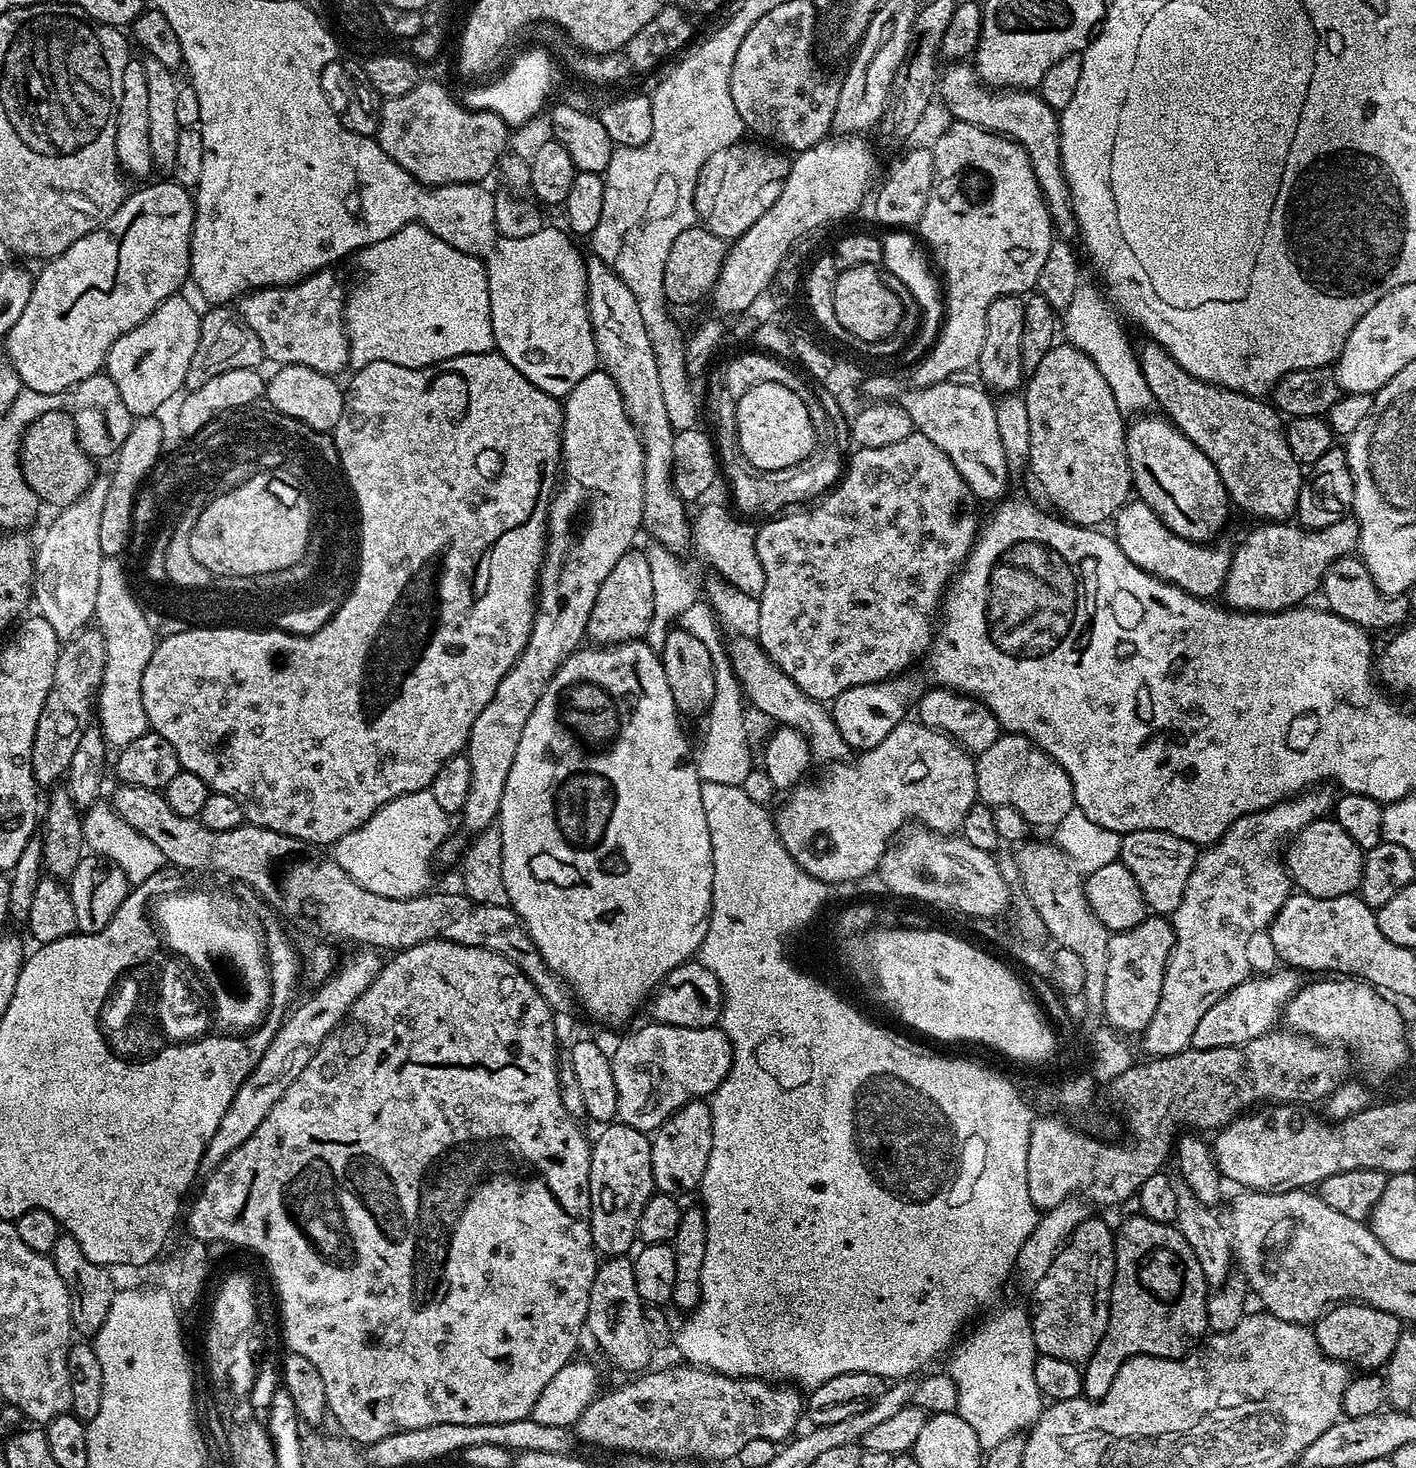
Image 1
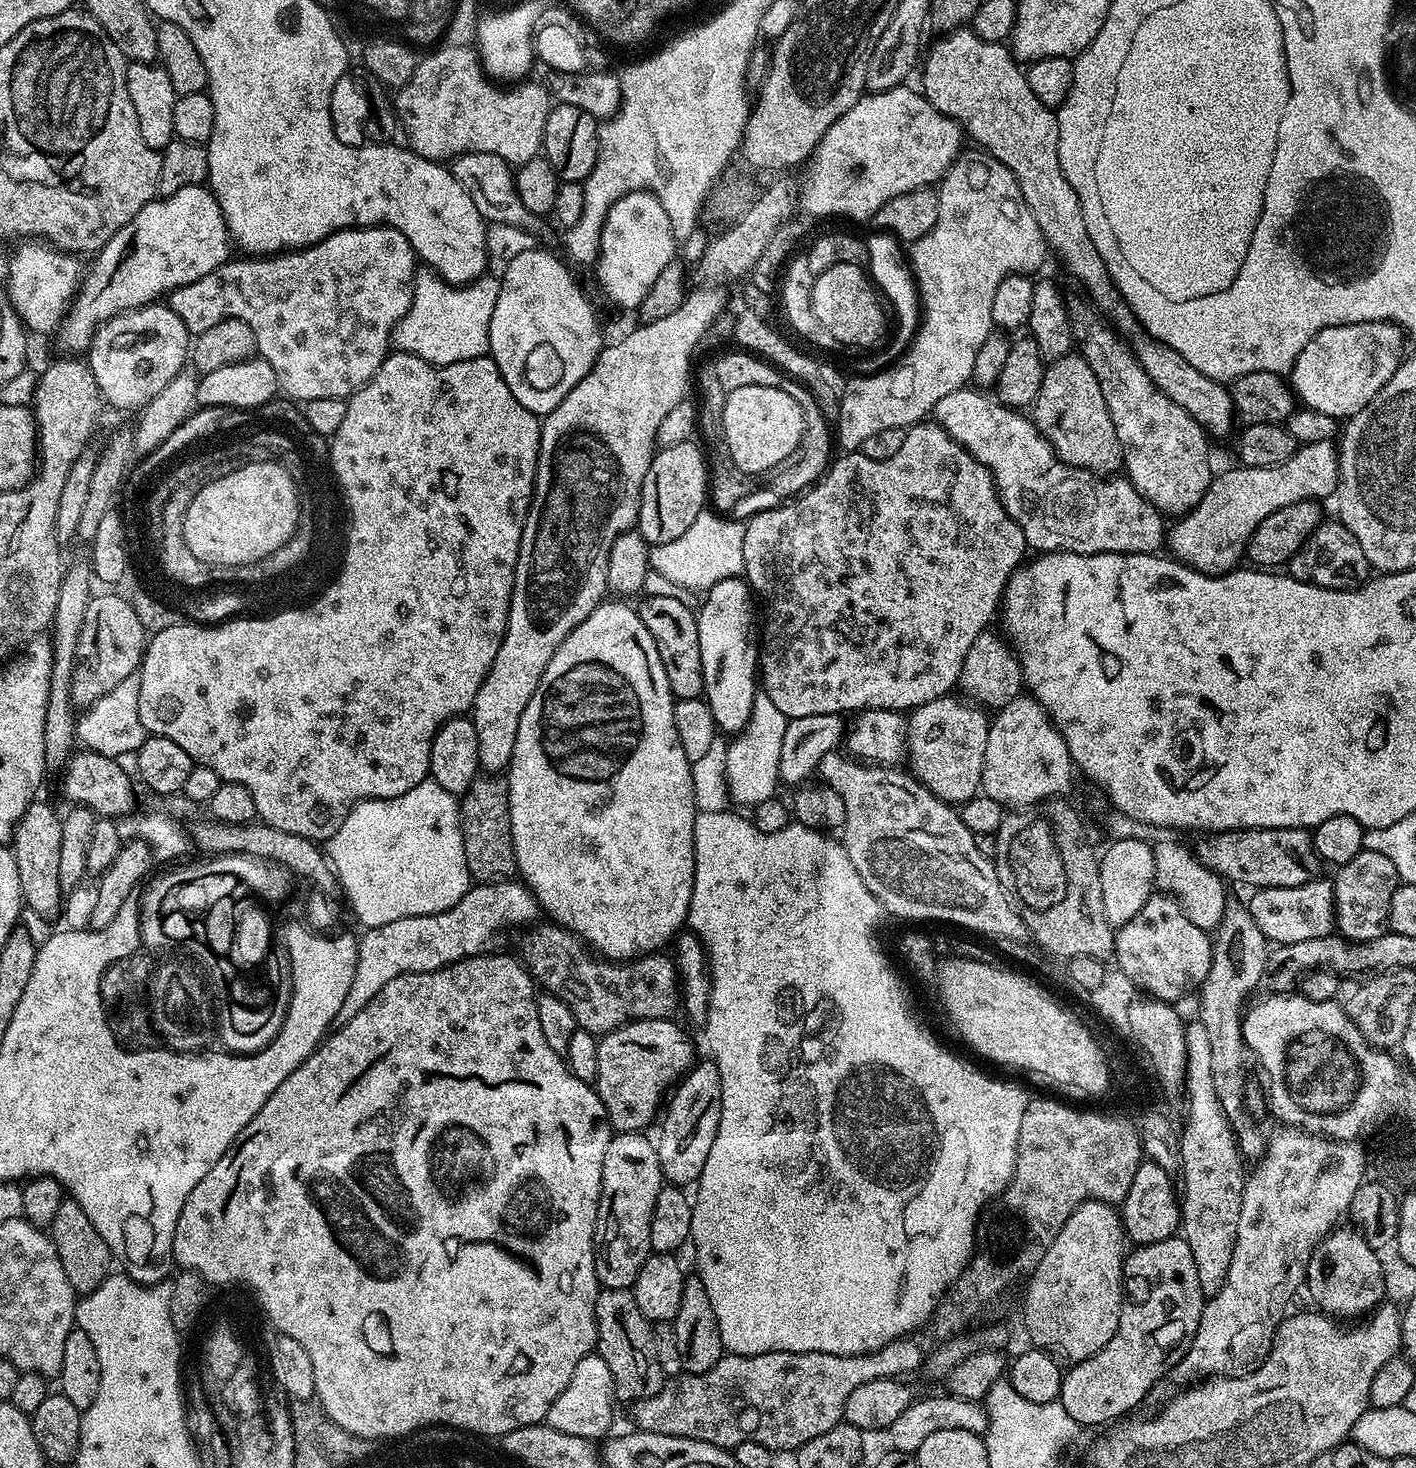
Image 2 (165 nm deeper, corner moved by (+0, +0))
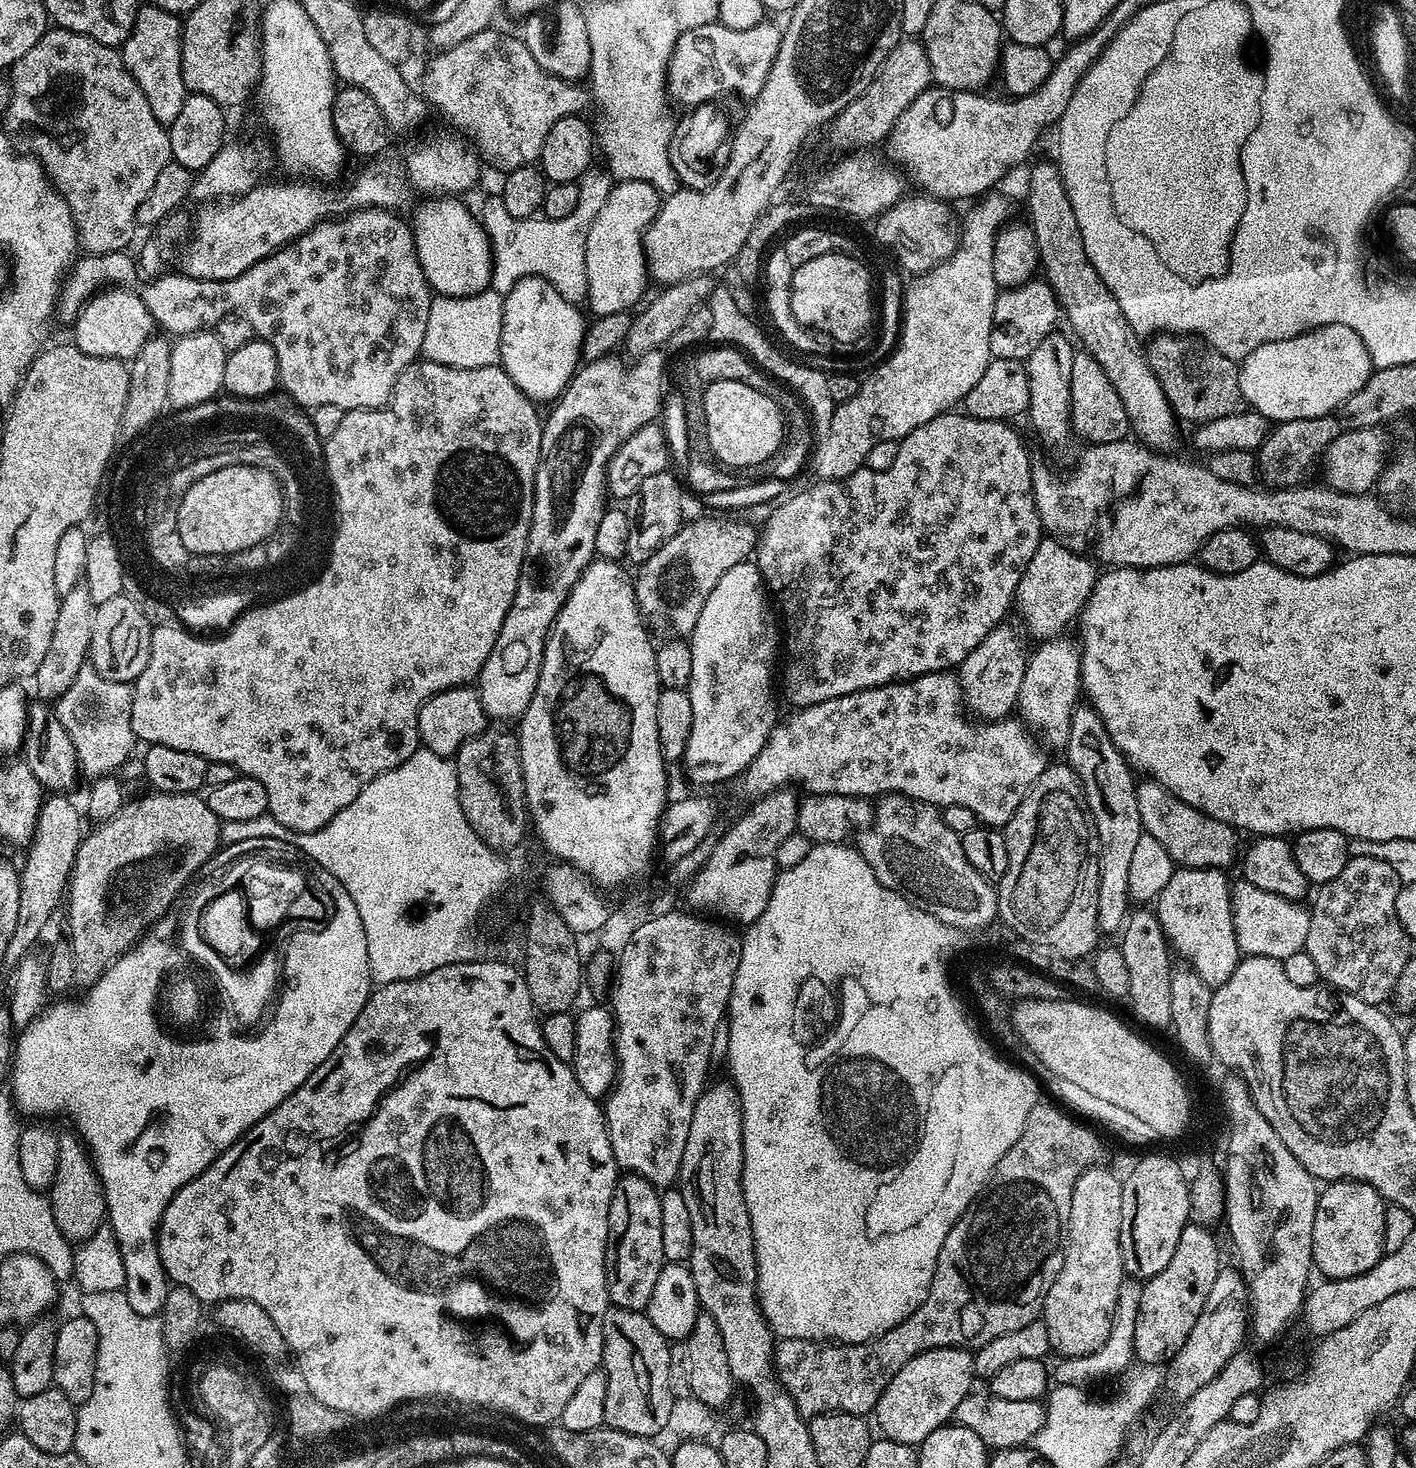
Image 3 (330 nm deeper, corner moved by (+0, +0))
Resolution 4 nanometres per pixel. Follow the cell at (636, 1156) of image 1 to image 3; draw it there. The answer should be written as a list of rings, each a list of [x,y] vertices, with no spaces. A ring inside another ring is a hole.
[[[624,1174],[616,1181],[616,1189],[614,1190],[614,1198],[610,1198],[610,1218],[608,1219],[608,1245],[606,1246],[606,1254],[604,1255],[604,1265],[606,1266],[606,1286],[608,1287],[608,1299],[615,1307],[625,1308],[626,1310],[634,1310],[635,1312],[644,1312],[650,1302],[650,1294],[654,1294],[654,1285],[658,1283],[658,1274],[662,1274],[666,1263],[662,1254],[662,1202],[660,1201],[661,1193],[653,1184],[646,1182],[646,1178],[641,1176],[633,1176]]]

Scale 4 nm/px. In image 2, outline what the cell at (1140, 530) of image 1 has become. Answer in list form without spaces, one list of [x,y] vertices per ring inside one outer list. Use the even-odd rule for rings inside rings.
[[[1333,441],[1301,444],[1295,454],[1278,466],[1235,466],[1213,475],[1200,505],[1179,517],[1167,529],[1166,548],[1181,564],[1189,564],[1207,576],[1231,572],[1245,559],[1251,535],[1268,514],[1299,500],[1330,497],[1337,491],[1340,453]]]

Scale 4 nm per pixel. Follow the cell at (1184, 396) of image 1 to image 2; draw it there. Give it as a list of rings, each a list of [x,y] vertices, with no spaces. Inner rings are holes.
[[[965,26],[962,28],[955,28],[952,32],[946,32],[935,37],[936,41],[932,44],[932,49],[927,49],[926,55],[922,60],[922,68],[924,64],[924,85],[922,91],[928,101],[938,109],[942,114],[946,114],[950,118],[954,118],[964,129],[969,137],[972,136],[977,140],[979,147],[987,152],[989,156],[998,158],[1003,164],[1011,170],[1014,178],[1018,182],[1018,186],[1022,190],[1022,198],[1026,198],[1026,206],[1030,206],[1030,214],[1034,214],[1034,222],[1038,222],[1038,230],[1042,230],[1044,235],[1045,245],[1049,249],[1052,248],[1060,255],[1062,263],[1068,267],[1068,272],[1085,288],[1083,291],[1086,293],[1087,299],[1091,300],[1096,305],[1101,316],[1112,325],[1113,328],[1119,330],[1125,337],[1130,338],[1130,347],[1133,354],[1135,354],[1138,362],[1142,366],[1142,370],[1146,370],[1146,374],[1150,374],[1150,382],[1154,382],[1154,386],[1158,386],[1158,390],[1162,390],[1162,394],[1166,394],[1166,398],[1170,398],[1170,402],[1178,402],[1178,406],[1182,406],[1182,410],[1186,410],[1186,414],[1190,414],[1199,422],[1205,431],[1211,437],[1226,435],[1232,428],[1232,422],[1236,420],[1235,409],[1232,407],[1232,394],[1231,391],[1221,381],[1217,380],[1215,376],[1207,376],[1202,374],[1202,370],[1194,370],[1194,366],[1190,366],[1190,362],[1186,362],[1186,358],[1182,358],[1182,354],[1178,354],[1176,350],[1170,346],[1160,343],[1153,336],[1149,336],[1147,332],[1143,331],[1137,321],[1136,315],[1132,313],[1130,305],[1124,301],[1122,294],[1116,288],[1116,283],[1112,280],[1112,276],[1106,270],[1106,264],[1102,262],[1102,256],[1098,254],[1098,246],[1094,246],[1094,242],[1090,239],[1090,234],[1086,230],[1086,218],[1082,218],[1082,206],[1078,202],[1078,194],[1074,194],[1074,186],[1070,186],[1070,182],[1066,182],[1066,174],[1062,174],[1062,166],[1058,162],[1058,122],[1056,121],[1056,112],[1046,105],[1038,98],[1038,94],[1034,94],[1034,90],[1030,90],[1030,82],[1026,75],[1025,69],[1021,67],[1015,56],[1004,44],[995,44],[994,42],[986,42],[978,33],[973,32],[971,27]]]

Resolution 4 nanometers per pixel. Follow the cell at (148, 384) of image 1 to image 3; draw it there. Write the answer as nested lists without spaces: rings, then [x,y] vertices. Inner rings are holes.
[[[105,287],[80,307],[71,325],[75,346],[91,356],[125,362],[136,356],[143,344],[154,336],[154,321],[139,291],[132,288]]]

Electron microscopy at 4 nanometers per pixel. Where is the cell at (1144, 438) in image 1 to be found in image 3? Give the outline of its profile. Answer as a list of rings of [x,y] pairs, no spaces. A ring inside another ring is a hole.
[[[1044,160],[1028,172],[1026,220],[1032,225],[1034,238],[1038,242],[1043,279],[1054,290],[1066,324],[1068,320],[1069,326],[1076,331],[1075,339],[1078,344],[1080,339],[1079,347],[1092,355],[1106,372],[1125,407],[1131,431],[1147,447],[1168,450],[1176,440],[1178,417],[1172,411],[1162,386],[1158,386],[1154,370],[1150,370],[1145,341],[1130,326],[1130,322],[1126,322],[1122,306],[1118,306],[1114,294],[1106,290],[1106,282],[1098,278],[1098,270],[1094,270],[1094,266],[1090,266],[1090,258],[1086,258],[1082,230],[1078,230],[1078,218],[1074,218],[1074,206],[1070,206],[1064,179],[1053,161],[1051,164]]]

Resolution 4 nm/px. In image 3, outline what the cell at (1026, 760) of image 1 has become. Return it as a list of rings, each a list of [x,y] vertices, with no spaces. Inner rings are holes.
[[[1068,634],[1055,640],[1037,643],[1036,653],[1028,657],[1028,665],[1022,674],[1022,690],[1018,694],[1018,716],[1033,733],[1048,739],[1047,747],[1063,749],[1070,734],[1070,718],[1082,696],[1080,682],[1080,657],[1082,648]]]

